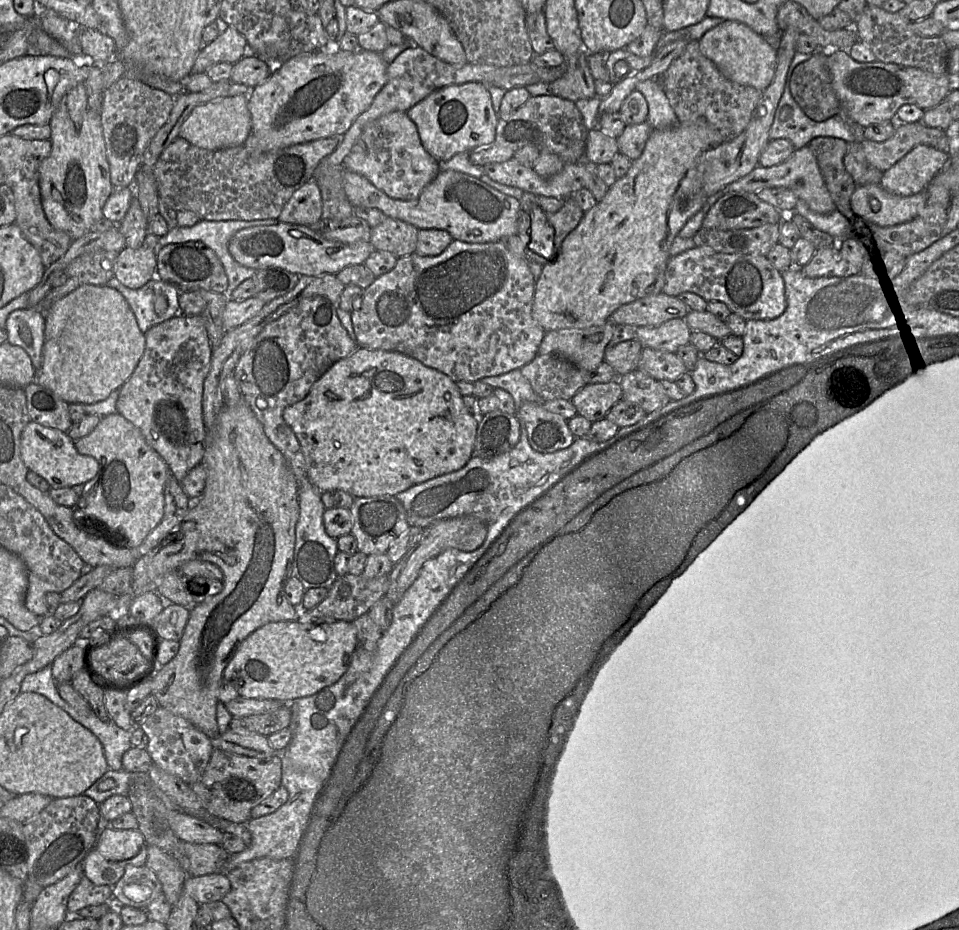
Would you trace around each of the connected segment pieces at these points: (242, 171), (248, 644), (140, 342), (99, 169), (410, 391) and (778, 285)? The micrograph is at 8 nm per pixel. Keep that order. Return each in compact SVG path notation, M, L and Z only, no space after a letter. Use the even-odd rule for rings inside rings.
M333 136L303 144L295 144L266 153L250 151L244 145L218 150L207 150L192 145L183 138L175 139L161 153L154 167L159 198L175 210L192 211L200 220L263 220L278 219L293 193L313 180L320 162L339 145L341 137Z
M278 621L270 622L258 628L251 633L243 642L238 646L234 655L228 662L223 672L223 679L230 682L238 691L240 696L253 699L267 699L279 700L285 703L292 703L300 698L311 696L322 689L336 683L342 675L346 672L350 665L352 654L357 647L357 629L353 622L337 621L333 623L311 623L311 622L298 622L298 621Z
M82 284L45 312L43 363L35 381L67 403L93 404L120 390L145 351L146 338L125 297L107 285Z
M63 101L54 111L49 125L51 128L51 153L42 160L38 168L41 204L48 222L55 229L69 234L74 240L89 233L92 225L103 217L102 209L114 190L110 180L101 113L87 109L83 120L80 123L74 123L69 116L65 101Z
M357 348L351 355L334 363L312 386L300 402L284 409L283 419L297 437L305 460L307 477L320 491L344 491L354 498L396 494L408 488L463 468L473 456L476 432L480 418L473 417L466 409L457 385L447 375L426 367L418 360L399 352Z
M708 246L693 247L669 258L662 293L678 296L684 292L698 294L707 302L723 302L744 320L771 320L786 309L781 273L765 256L719 253Z

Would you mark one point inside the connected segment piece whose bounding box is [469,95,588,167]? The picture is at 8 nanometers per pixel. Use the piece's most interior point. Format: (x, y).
(550, 123)

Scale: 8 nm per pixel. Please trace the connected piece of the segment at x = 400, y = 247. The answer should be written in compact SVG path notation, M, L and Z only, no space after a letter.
M387 217L371 229L370 243L376 250L404 257L415 253L418 231L419 229L407 222Z

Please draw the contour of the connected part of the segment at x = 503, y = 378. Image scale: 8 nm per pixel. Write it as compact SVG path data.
M519 369L510 371L499 376L485 377L481 382L490 385L492 388L500 388L508 392L515 404L516 414L520 406L525 402L542 403L545 402L534 392L529 381L522 375Z

